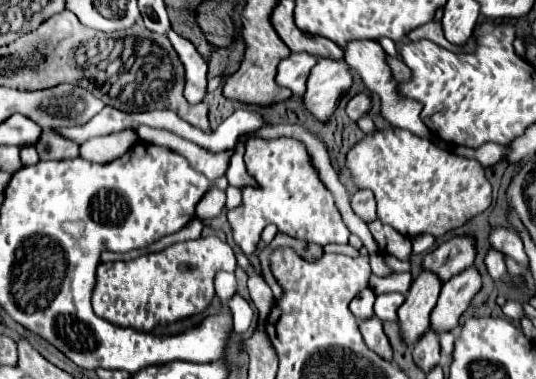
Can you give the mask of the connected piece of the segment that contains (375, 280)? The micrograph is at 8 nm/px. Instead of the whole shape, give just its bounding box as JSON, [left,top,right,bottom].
[369,272,411,294]

